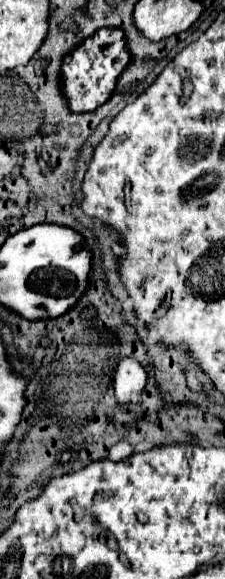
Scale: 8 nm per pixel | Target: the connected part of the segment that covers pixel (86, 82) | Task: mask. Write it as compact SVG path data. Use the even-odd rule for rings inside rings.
M98 29L92 37L84 39L72 53L62 59L60 67L60 91L72 113L96 111L104 105L116 85L118 75L130 61L124 33L120 29Z

